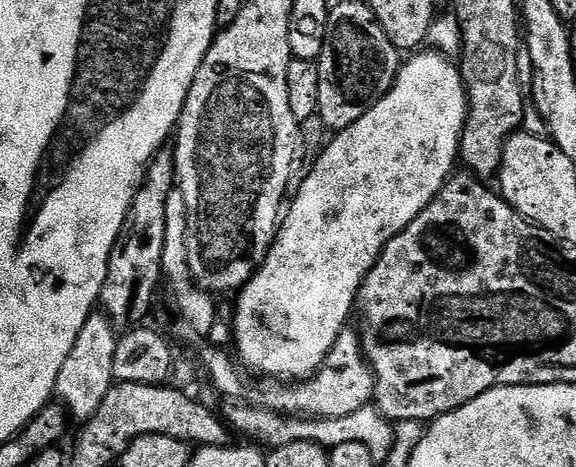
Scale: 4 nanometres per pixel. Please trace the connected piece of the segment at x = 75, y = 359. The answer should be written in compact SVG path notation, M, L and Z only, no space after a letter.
M92 313L85 325L81 325L81 333L77 333L77 341L73 341L73 349L69 357L65 357L65 365L61 365L61 373L57 373L55 382L54 394L72 420L86 421L97 413L105 395L116 382L113 373L113 353L116 349L117 331L111 320L106 314Z

